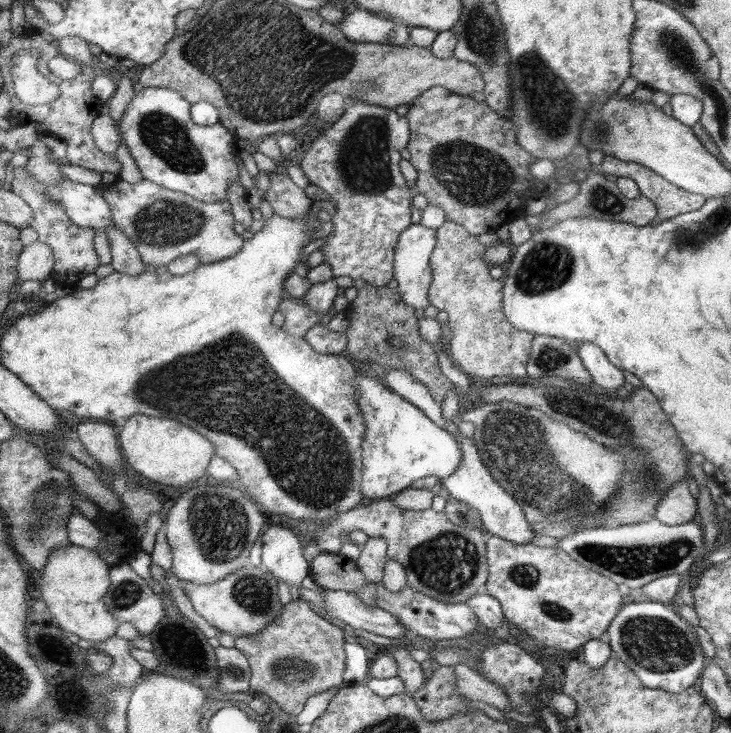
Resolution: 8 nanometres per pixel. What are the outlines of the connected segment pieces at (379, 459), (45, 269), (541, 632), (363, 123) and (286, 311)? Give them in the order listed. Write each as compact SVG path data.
M357 364L354 401L364 416L362 479L364 501L384 499L411 486L414 480L436 476L446 479L462 461L462 448L454 436L430 420L422 410L395 394L365 366Z
M37 239L23 247L19 255L17 276L19 282L36 279L40 282L48 279L54 269L53 249L44 241Z
M486 535L488 580L483 591L500 601L504 616L534 641L544 647L574 650L588 640L605 637L607 628L619 613L623 603L618 584L599 572L590 570L568 556L560 547L540 547L533 543L518 544Z
M356 102L348 105L344 114L338 118L338 120L331 123L330 128L324 131L321 136L315 137L311 142L310 147L306 148L304 151L304 158L300 162L302 170L305 172L309 179L309 182L319 186L327 192L330 196L330 201L336 204L336 214L332 216L326 216L333 222L334 230L328 234L325 244L320 247L320 250L324 252L326 256L325 263L329 264L332 268L333 277L348 276L352 281L361 279L362 281L368 282L376 287L385 286L388 282L393 280L393 255L394 247L398 242L398 237L402 234L402 231L406 230L410 226L410 203L412 203L413 194L411 189L408 188L406 180L402 172L400 172L400 166L398 163L402 160L400 155L400 150L407 148L408 141L410 140L410 129L406 116L400 116L396 113L395 109L390 109L388 107L378 106L368 104L366 102Z
M289 297L282 300L278 310L286 317L283 330L292 336L304 337L312 326L323 322L321 314L312 311L308 305L304 305L298 299Z

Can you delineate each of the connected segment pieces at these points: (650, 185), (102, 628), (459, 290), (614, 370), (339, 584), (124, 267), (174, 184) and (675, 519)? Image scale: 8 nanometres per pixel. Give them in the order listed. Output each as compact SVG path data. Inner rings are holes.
M605 155L601 164L591 164L586 169L586 174L590 174L590 172L600 172L602 175L614 174L617 177L631 178L638 185L640 195L645 196L656 204L656 207L658 207L658 217L662 220L696 210L705 202L705 198L702 195L678 188L678 186L668 182L668 180L662 178L653 170L646 168L646 166L638 164L638 162L623 161L622 159L618 159L618 157L614 157L614 155Z
M74 544L58 548L48 556L40 577L44 602L62 630L90 642L106 642L106 638L116 634L120 622L104 603L104 596L110 588L110 568L98 552Z
M447 220L436 229L437 243L430 258L432 268L432 285L429 291L430 305L448 314L445 322L452 331L452 340L448 345L450 359L466 375L474 374L480 378L496 378L496 376L510 376L531 382L527 373L527 362L531 355L532 342L535 335L524 330L517 330L504 313L503 282L494 280L489 273L490 268L481 260L485 246L476 240L476 235L470 234L461 224Z
M580 342L576 345L578 345L576 352L582 359L584 368L591 374L594 383L612 394L617 394L619 389L628 387L622 369L614 366L598 346L590 342Z
M320 551L309 562L309 576L324 589L356 593L366 586L366 575L357 561L346 560L340 553Z
M112 222L106 227L106 236L110 244L111 266L114 271L129 276L137 276L145 271L145 264L142 263L134 242Z
M144 87L126 106L118 130L122 132L122 140L144 179L206 203L224 200L228 194L226 192L228 183L236 181L240 183L240 170L235 161L239 156L238 146L234 143L233 134L224 126L220 124L202 126L194 123L191 117L191 105L178 90Z
M682 479L662 495L653 518L666 526L678 526L696 519L697 512L697 499L692 496L686 480Z

